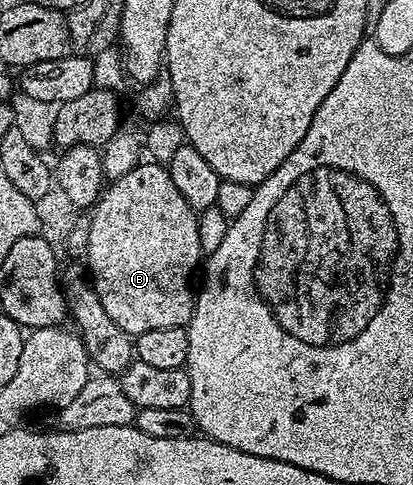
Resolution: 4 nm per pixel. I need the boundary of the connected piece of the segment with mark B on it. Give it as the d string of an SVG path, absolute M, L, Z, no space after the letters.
M140 162L133 170L129 170L129 174L110 181L102 189L102 195L99 197L98 203L95 204L93 213L95 214L91 220L89 219L87 227L89 230L89 242L85 249L85 257L87 256L87 264L91 267L89 276L97 290L97 298L101 298L101 306L105 306L105 314L109 314L109 318L113 318L113 322L117 322L117 326L121 326L121 330L128 332L132 338L145 334L145 330L165 330L166 328L186 326L191 321L191 311L195 308L191 279L195 276L195 267L198 264L200 267L201 264L201 253L197 242L197 222L199 217L195 209L189 206L189 202L185 202L185 198L181 198L181 193L177 190L177 186L173 186L173 178L167 173L166 167L154 162Z

